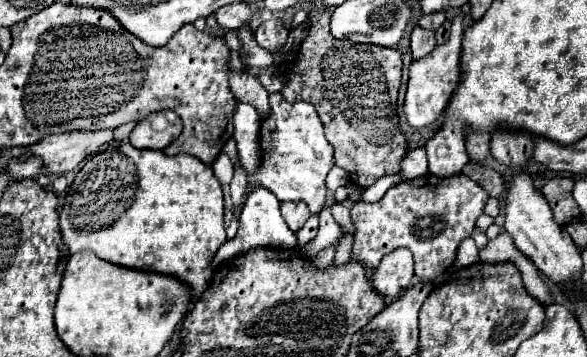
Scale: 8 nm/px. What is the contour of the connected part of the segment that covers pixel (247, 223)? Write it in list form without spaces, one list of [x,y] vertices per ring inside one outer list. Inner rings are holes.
[[[253,184],[249,194],[247,194],[247,200],[245,200],[245,206],[241,210],[241,226],[237,230],[237,236],[227,240],[215,254],[213,258],[213,268],[221,266],[223,262],[231,260],[233,256],[241,256],[241,254],[247,254],[249,250],[253,248],[299,248],[299,240],[297,240],[297,234],[293,230],[289,230],[289,226],[285,224],[281,212],[279,212],[279,200],[277,196],[273,196],[273,192],[269,192],[265,186],[261,184]]]

